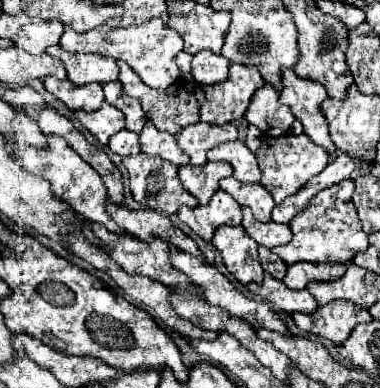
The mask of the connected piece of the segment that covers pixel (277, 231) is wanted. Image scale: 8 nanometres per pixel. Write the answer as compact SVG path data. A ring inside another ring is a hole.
M242 207L242 227L246 229L246 233L260 245L272 249L276 245L282 245L282 243L288 243L292 239L292 233L290 233L290 227L288 225L282 225L282 223L274 223L274 221L268 221L268 223L260 223L254 219L252 211L248 211L248 207Z

